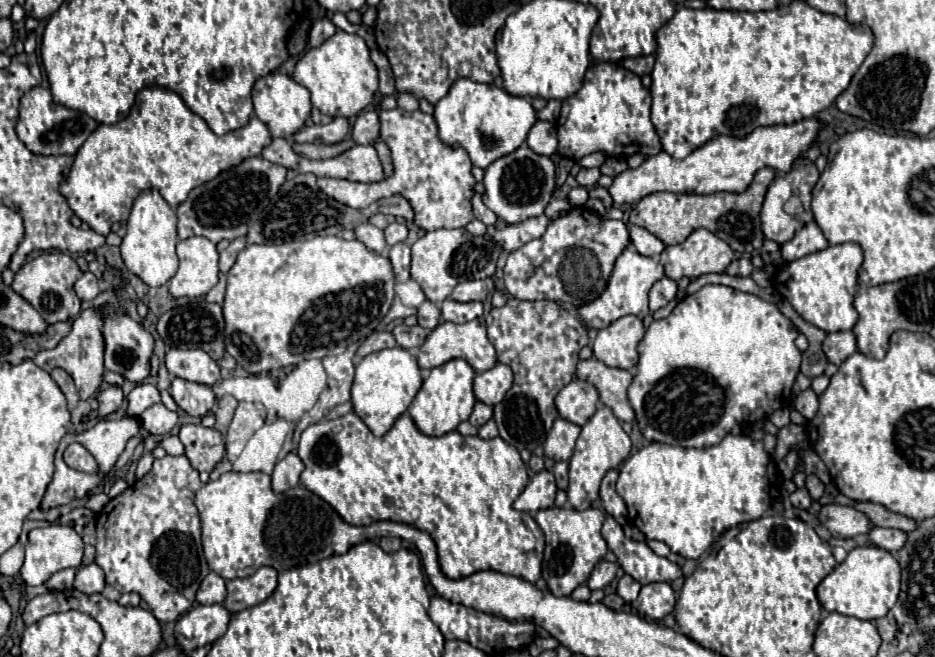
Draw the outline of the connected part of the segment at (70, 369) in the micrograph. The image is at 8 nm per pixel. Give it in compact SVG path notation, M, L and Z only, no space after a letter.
M84 310L74 322L70 334L60 340L60 344L52 350L38 352L34 356L36 366L42 370L50 372L52 368L64 368L72 378L78 388L80 400L88 400L94 396L98 386L102 384L102 374L104 374L104 336L102 336L102 314L96 310Z

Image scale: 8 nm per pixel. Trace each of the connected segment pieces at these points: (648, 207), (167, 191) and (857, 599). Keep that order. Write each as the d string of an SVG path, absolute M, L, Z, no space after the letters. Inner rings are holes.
M762 168L756 172L752 184L742 194L728 194L716 192L708 196L698 194L670 194L670 192L656 192L644 196L630 212L630 224L642 226L660 238L664 244L680 244L684 242L692 230L706 228L712 234L726 240L726 244L738 252L738 256L750 258L758 248L762 248L764 234L760 228L760 208L764 202L764 194L774 180L776 172L772 168Z
M148 86L136 94L134 106L124 120L112 126L100 124L88 136L76 152L68 178L60 182L60 194L80 220L106 236L116 222L128 218L132 202L142 190L160 190L166 202L176 208L192 188L250 156L258 156L270 140L268 128L256 116L250 118L248 126L218 136L178 94L160 86Z
M858 546L848 552L846 560L838 564L816 588L820 606L826 612L838 612L860 620L882 618L896 602L900 592L900 564L898 560L878 546Z

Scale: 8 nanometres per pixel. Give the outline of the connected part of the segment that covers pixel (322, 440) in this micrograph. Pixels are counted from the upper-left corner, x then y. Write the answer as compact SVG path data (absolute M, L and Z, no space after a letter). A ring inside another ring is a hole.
M350 412L338 420L322 420L308 426L302 432L298 456L304 462L304 472L300 474L304 486L326 500L348 524L368 526L378 520L392 520L428 532L436 542L440 570L446 578L458 580L480 570L496 570L526 582L540 578L544 534L530 514L512 508L528 484L528 472L518 450L508 442L500 438L466 438L456 430L432 438L414 426L408 412L404 412L382 438L376 438L368 426Z

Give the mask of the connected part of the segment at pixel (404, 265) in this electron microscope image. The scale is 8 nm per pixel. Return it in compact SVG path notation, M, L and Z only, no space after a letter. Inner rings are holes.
M406 242L394 244L394 246L390 248L388 260L390 260L390 264L392 264L396 282L406 282L406 280L410 280L410 246L408 246Z

